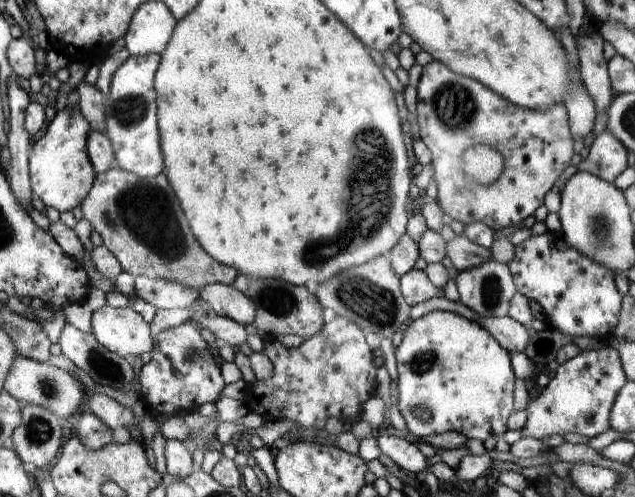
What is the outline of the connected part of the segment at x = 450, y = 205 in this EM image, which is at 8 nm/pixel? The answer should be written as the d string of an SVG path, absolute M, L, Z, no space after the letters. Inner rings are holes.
M433 60L432 62L423 66L422 76L419 80L417 91L417 121L420 129L420 138L423 140L423 143L427 145L429 151L431 151L431 163L433 164L434 169L434 180L437 184L438 189L438 198L436 202L439 204L439 207L451 215L453 219L461 221L464 225L472 224L473 222L481 222L485 225L488 225L495 233L499 230L509 227L509 225L524 225L531 221L533 213L540 206L543 205L545 194L555 185L555 181L559 178L561 173L565 171L568 166L575 165L578 166L581 163L580 154L574 154L573 152L573 139L570 136L569 131L569 118L565 105L556 105L553 106L550 110L546 112L544 110L526 110L513 105L510 101L507 101L504 97L499 97L497 93L493 93L491 89L487 89L485 85L473 81L470 77L455 73L452 69L449 69L446 65L443 65L440 61ZM479 145L489 145L491 149L497 149L497 153L501 154L501 157L504 159L504 168L501 177L494 181L491 185L482 186L480 183L477 183L473 177L468 176L464 171L464 159L463 154L467 148Z

